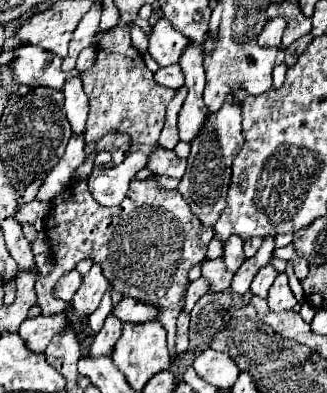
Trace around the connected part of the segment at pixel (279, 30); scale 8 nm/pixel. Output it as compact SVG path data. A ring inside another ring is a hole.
M277 16L277 18L273 18L273 20L269 20L267 22L267 26L263 28L263 32L259 34L259 38L257 38L257 42L261 44L261 46L279 46L281 44L281 36L283 36L283 30L287 28L287 24L285 24L285 18L283 16Z

